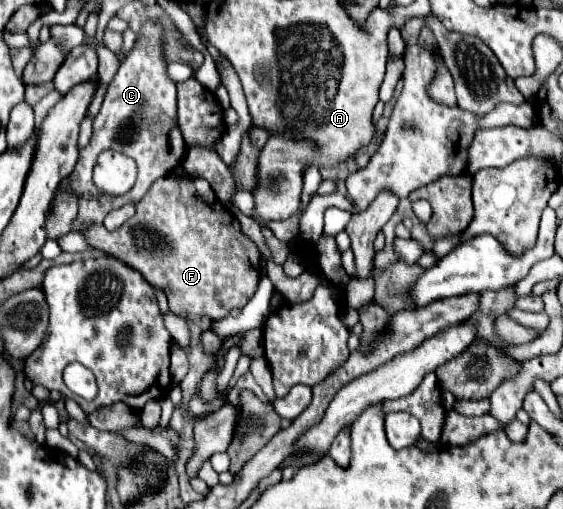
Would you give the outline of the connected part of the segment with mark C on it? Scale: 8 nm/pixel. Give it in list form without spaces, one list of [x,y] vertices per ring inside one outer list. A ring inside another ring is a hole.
[[[155,21],[143,23],[133,51],[127,55],[117,75],[109,83],[101,111],[93,119],[91,143],[79,153],[81,155],[75,171],[61,183],[71,183],[73,191],[79,195],[79,215],[73,221],[73,231],[81,231],[91,223],[101,225],[109,211],[119,209],[125,203],[139,201],[157,179],[181,167],[187,145],[183,143],[181,131],[177,127],[177,89],[167,75],[167,61],[163,55],[163,29]],[[105,149],[131,149],[131,159],[137,163],[137,183],[125,195],[103,193],[93,183],[93,167],[99,153]]]

